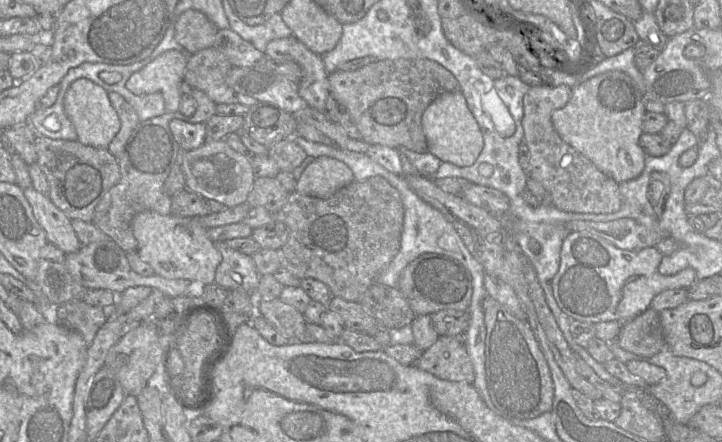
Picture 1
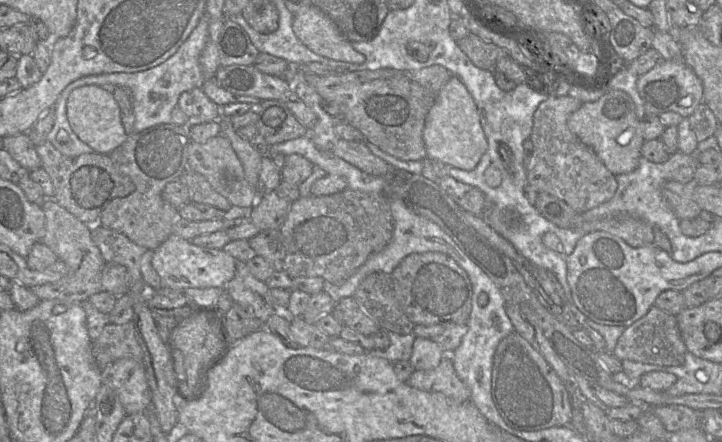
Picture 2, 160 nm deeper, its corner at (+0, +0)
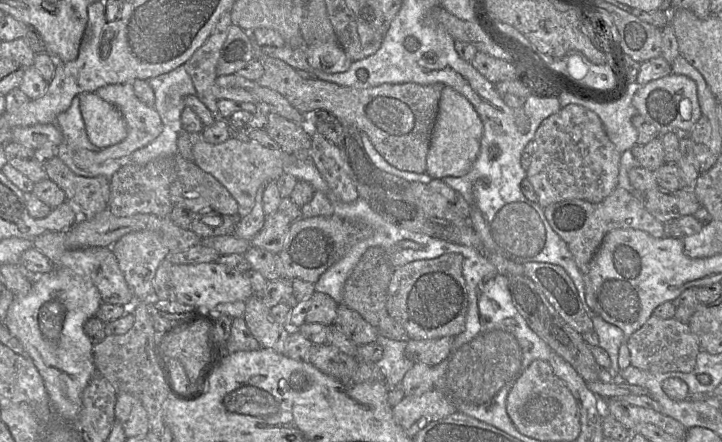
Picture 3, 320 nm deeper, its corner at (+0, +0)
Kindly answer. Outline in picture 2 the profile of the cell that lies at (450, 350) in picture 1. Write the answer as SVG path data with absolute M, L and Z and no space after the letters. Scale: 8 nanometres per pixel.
M448 354L433 370L415 370L406 383L422 391L441 392L457 404L470 401L470 390L456 374Z

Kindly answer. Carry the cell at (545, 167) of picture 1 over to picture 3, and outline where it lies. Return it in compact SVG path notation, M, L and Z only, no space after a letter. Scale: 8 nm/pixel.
M578 104L561 108L542 121L533 141L535 149L526 175L541 208L572 199L600 203L618 186L621 153L591 110Z

